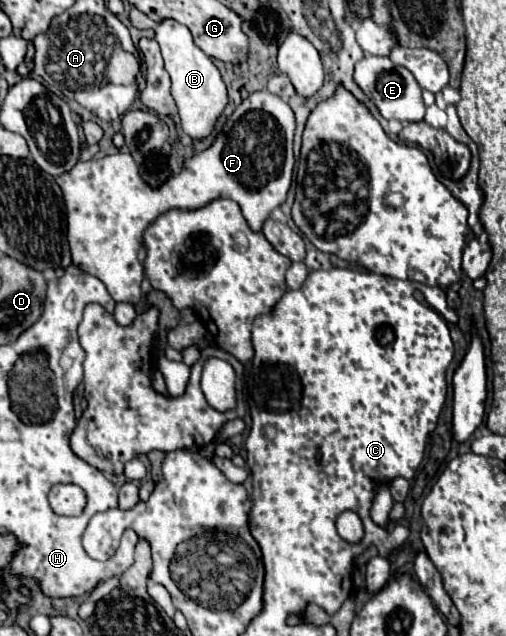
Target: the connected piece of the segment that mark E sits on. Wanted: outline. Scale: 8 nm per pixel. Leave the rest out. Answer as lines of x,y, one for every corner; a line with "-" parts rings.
366,56
356,64
354,78
358,86
370,96
370,100
376,104
380,114
390,120
396,118
400,122
418,122
424,118
424,102
422,102
422,88
414,80
414,76
406,70
396,66
390,58
386,56

